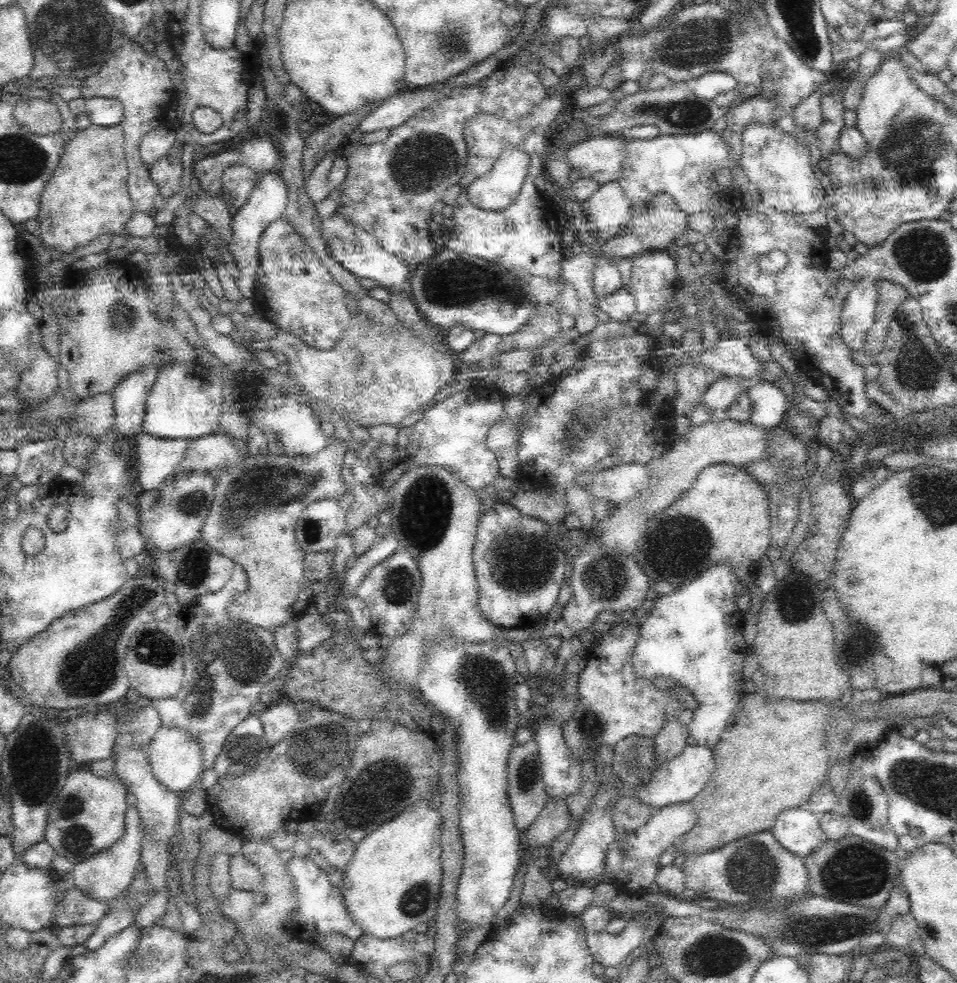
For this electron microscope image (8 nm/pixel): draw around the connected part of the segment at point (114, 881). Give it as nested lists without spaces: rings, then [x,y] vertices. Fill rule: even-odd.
[[[129,806],[126,814],[126,829],[124,835],[108,851],[90,856],[74,865],[71,874],[74,885],[80,889],[84,896],[105,902],[109,905],[116,901],[129,888],[134,876],[141,865],[142,848],[142,821],[135,808]]]

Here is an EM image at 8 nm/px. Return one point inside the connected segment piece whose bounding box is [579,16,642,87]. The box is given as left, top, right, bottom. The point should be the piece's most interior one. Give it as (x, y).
(597, 57)

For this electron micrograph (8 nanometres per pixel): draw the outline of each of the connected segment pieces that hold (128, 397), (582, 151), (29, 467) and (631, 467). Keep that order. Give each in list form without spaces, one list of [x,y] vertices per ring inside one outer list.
[[[156,367],[142,368],[139,372],[126,376],[110,393],[114,399],[113,436],[135,436],[142,431],[147,398],[159,372]]]
[[[619,135],[592,136],[568,146],[564,160],[580,177],[594,178],[603,185],[617,180],[625,148],[626,140]]]
[[[57,437],[20,441],[13,448],[19,458],[15,476],[23,486],[58,482],[59,475],[67,464],[62,448],[64,441]]]
[[[620,462],[612,468],[596,472],[584,486],[594,498],[623,503],[635,497],[648,484],[646,464],[626,464]]]

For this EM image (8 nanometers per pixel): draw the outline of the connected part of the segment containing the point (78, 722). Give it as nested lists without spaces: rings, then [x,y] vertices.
[[[86,712],[66,722],[66,748],[75,767],[87,767],[96,760],[107,759],[118,734],[119,716],[112,712]]]

